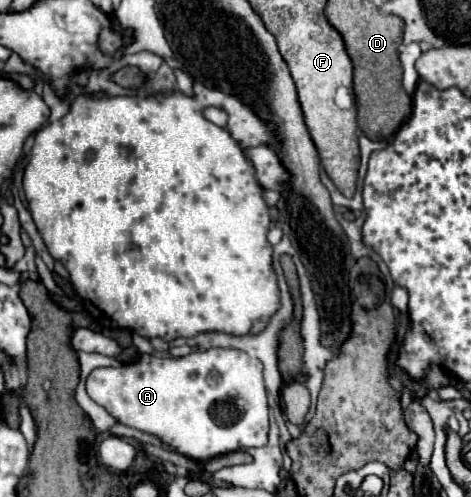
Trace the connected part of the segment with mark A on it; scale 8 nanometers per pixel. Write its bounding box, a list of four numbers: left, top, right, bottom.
[86,348,268,462]

